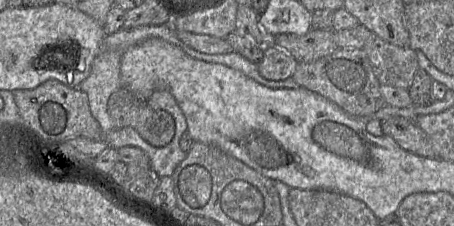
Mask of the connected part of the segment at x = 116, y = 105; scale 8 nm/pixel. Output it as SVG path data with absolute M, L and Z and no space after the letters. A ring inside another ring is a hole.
M146 25L132 29L121 28L119 31L105 35L95 57L89 76L83 80L78 88L85 92L89 99L90 111L100 124L102 139L109 147L124 146L142 149L150 159L150 167L160 176L170 176L182 162L187 153L180 148L180 138L187 131L185 116L177 104L174 96L168 90L156 90L148 99L134 96L121 83L120 62L123 54L131 47L150 38L161 38L179 48L188 56L209 63L218 63L244 73L257 83L271 89L297 88L298 84L292 77L285 80L267 80L258 71L254 63L242 55L231 52L227 54L206 54L184 44L177 36L176 31L168 25Z

